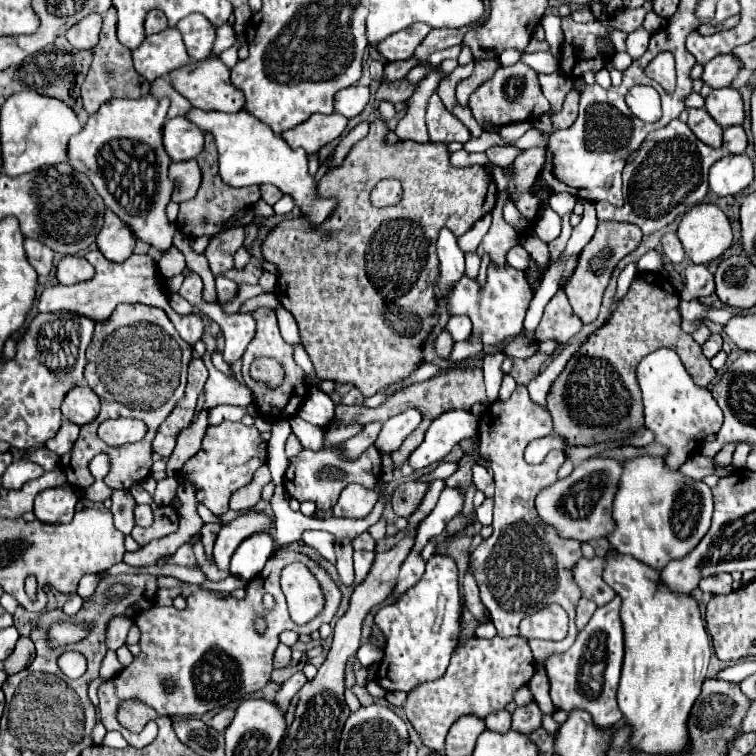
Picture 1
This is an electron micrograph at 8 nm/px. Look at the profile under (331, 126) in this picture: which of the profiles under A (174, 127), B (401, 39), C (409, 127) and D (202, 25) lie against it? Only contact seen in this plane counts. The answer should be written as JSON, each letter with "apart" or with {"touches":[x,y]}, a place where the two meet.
{"A":"apart","B":"apart","C":"apart","D":"apart"}

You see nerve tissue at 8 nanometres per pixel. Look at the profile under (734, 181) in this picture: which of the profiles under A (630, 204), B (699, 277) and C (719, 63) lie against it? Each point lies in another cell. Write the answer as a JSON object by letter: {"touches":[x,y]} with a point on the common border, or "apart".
{"A":{"touches":[708,173]},"B":"apart","C":"apart"}

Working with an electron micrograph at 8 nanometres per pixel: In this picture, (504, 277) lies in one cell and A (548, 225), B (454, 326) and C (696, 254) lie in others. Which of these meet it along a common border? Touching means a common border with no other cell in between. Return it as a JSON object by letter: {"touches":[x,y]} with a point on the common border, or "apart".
{"A":"apart","B":{"touches":[469,319]},"C":"apart"}

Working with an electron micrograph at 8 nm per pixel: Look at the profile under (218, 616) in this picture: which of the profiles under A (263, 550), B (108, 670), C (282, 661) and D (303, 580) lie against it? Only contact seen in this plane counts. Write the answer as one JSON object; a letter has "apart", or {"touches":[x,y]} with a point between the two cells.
{"A":{"touches":[263,566]},"B":{"touches":[115,676]},"C":{"touches":[273,655]},"D":{"touches":[323,593]}}

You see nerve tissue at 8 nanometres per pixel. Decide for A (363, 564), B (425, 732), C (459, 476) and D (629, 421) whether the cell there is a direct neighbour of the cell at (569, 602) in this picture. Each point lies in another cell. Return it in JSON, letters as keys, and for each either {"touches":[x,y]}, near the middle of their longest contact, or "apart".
{"A":"apart","B":{"touches":[532,613]},"C":{"touches":[478,446]},"D":{"touches":[551,419]}}

